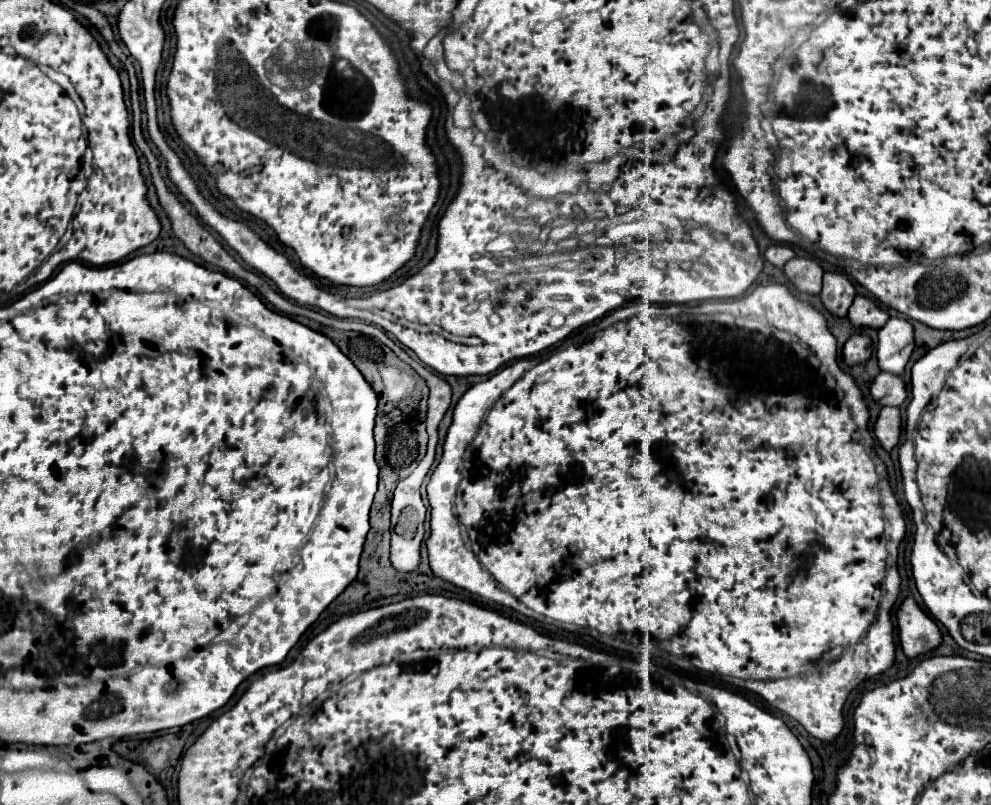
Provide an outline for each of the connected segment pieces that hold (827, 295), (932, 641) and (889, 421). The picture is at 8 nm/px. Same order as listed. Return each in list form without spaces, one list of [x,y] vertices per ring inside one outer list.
[[[828,271],[824,275],[824,287],[822,287],[820,297],[822,297],[824,307],[832,315],[846,317],[854,295],[856,295],[856,289],[854,289],[852,281],[848,279],[848,275],[834,273],[834,271]]]
[[[912,597],[904,599],[900,605],[898,629],[904,655],[910,659],[926,655],[942,643],[942,633],[938,625],[918,607],[918,603]]]
[[[884,407],[880,411],[878,421],[876,421],[874,433],[876,433],[876,439],[880,441],[880,445],[886,451],[892,451],[898,445],[898,441],[900,441],[900,429],[902,429],[900,409],[898,407]]]

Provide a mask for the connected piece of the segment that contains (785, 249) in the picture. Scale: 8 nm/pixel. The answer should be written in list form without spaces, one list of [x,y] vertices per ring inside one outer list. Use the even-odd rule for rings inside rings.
[[[778,243],[778,245],[770,245],[764,253],[764,259],[770,261],[776,267],[784,267],[784,263],[788,263],[792,257],[796,257],[796,251],[790,245]]]

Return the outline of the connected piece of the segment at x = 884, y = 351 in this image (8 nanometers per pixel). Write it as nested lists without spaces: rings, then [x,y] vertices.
[[[892,317],[878,331],[878,365],[882,371],[900,375],[914,349],[914,327],[910,321]]]

